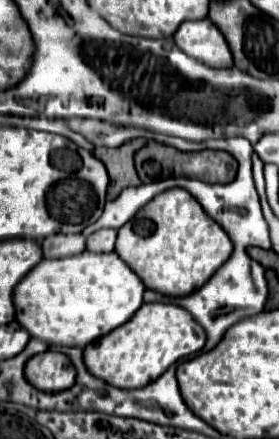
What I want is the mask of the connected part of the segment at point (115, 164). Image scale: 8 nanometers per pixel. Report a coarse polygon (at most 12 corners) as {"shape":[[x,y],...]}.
{"shape":[[132,139],[116,149],[94,149],[106,165],[114,199],[126,185],[142,183],[134,153],[146,139]]}

